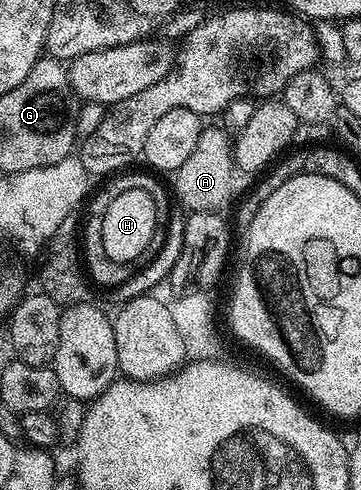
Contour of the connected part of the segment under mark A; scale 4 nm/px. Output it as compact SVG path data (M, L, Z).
M219 125L204 126L196 148L193 149L193 153L189 153L189 158L173 172L173 179L175 179L174 198L179 198L187 206L188 212L222 212L224 210L222 207L229 206L231 202L232 206L236 200L246 195L253 183L252 172L243 171L235 163L232 136Z

